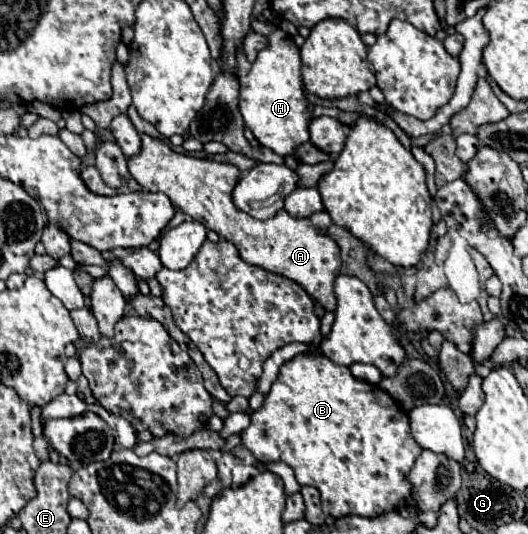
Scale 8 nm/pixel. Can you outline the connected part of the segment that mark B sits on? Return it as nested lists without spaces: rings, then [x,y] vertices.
[[[300,353],[280,367],[264,407],[252,413],[252,423],[242,433],[242,445],[262,463],[282,461],[290,465],[300,485],[314,485],[320,491],[322,505],[332,517],[376,517],[392,509],[404,509],[404,515],[416,513],[412,485],[406,475],[422,447],[410,433],[408,415],[382,387],[356,379],[348,367],[336,365],[324,355]]]

